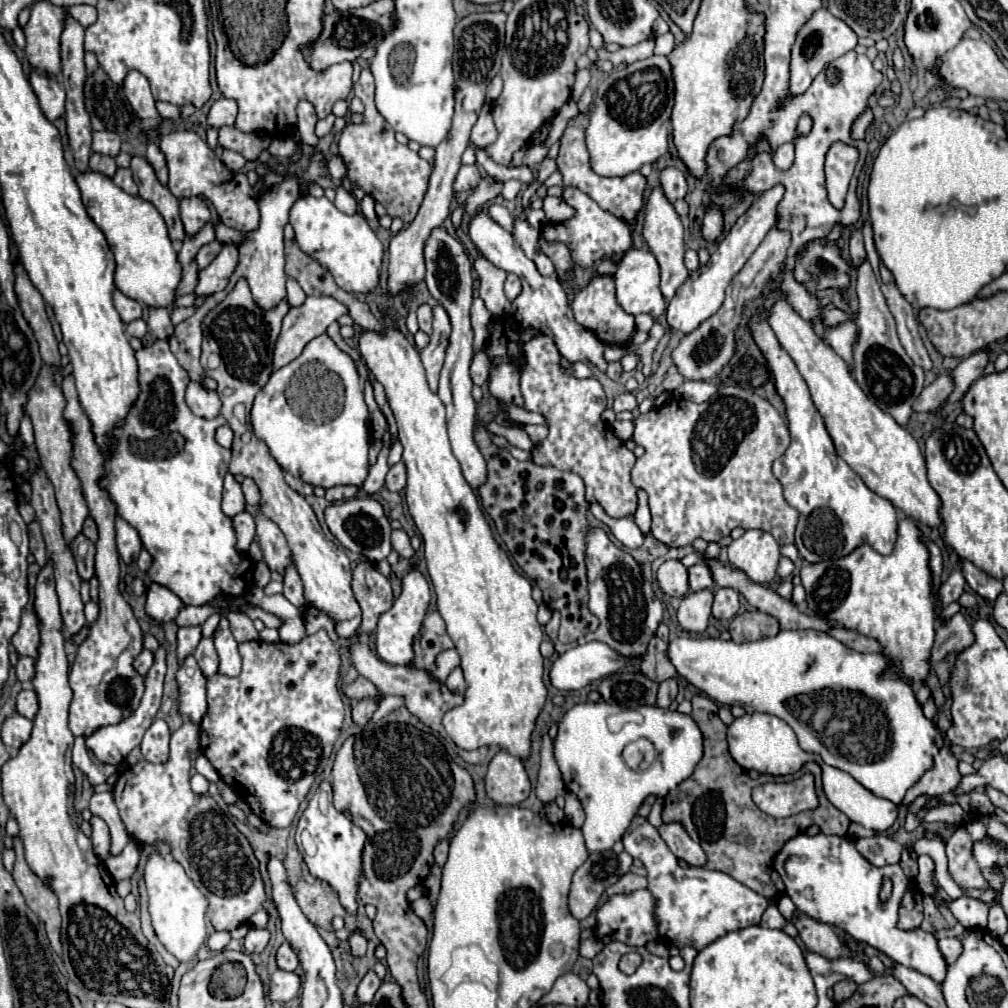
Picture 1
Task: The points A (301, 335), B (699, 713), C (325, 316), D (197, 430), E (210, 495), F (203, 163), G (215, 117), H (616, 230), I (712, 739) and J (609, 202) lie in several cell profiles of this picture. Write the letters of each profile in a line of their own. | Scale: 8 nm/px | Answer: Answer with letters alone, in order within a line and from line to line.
A C
B I
D E
F
G
H
J

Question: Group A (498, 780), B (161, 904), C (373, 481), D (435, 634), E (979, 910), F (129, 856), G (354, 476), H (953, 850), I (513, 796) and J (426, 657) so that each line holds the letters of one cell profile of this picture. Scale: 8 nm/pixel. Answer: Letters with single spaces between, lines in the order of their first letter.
A I
B
C
D J
E
F
G
H

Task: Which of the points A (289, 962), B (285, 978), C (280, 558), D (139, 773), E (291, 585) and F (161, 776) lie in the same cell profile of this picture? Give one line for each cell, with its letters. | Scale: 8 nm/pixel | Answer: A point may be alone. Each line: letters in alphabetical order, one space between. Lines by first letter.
A
B
C
D F
E

